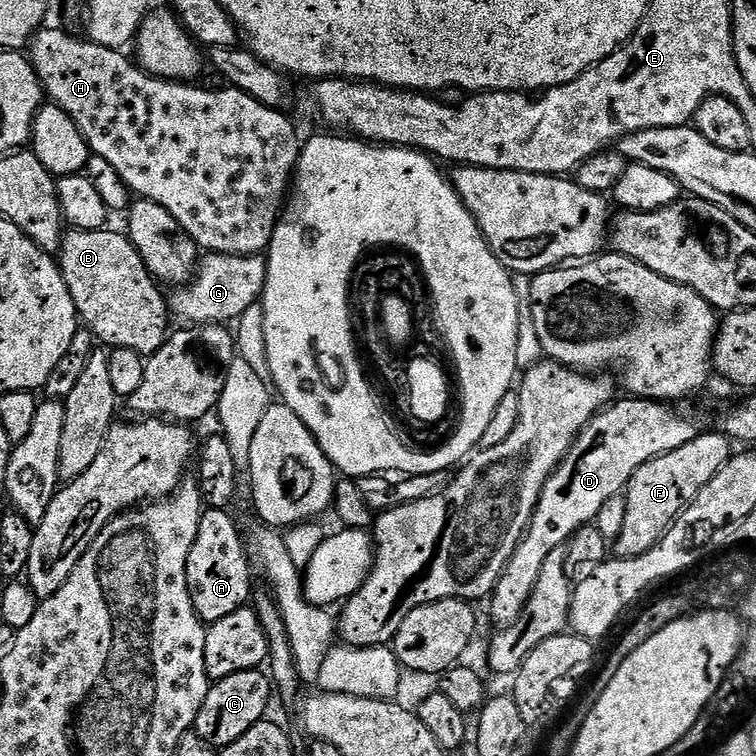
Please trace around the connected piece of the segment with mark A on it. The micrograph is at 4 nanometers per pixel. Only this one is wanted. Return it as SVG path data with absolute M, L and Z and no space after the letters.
M208 508L202 514L198 538L186 562L186 578L194 610L208 626L226 618L226 614L234 614L234 610L245 607L254 592L252 568L248 565L250 552L248 548L248 552L244 549L240 528L232 514L222 508Z

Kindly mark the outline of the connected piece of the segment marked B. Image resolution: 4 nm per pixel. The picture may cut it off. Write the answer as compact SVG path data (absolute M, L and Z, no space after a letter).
M72 230L65 235L64 245L58 253L60 273L64 276L66 286L70 290L70 298L74 298L77 317L83 327L95 334L97 341L109 349L129 348L141 354L157 352L170 335L168 316L170 304L163 296L161 285L155 276L142 262L138 250L123 231L101 230L99 232L81 232Z

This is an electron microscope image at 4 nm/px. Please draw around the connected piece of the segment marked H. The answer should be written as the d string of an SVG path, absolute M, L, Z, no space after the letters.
M45 26L36 33L30 45L30 59L32 67L36 69L47 99L57 104L70 118L74 118L76 125L82 130L86 142L92 148L97 157L101 156L130 187L137 193L137 197L158 202L158 206L166 206L178 222L182 222L182 228L186 230L199 247L206 252L219 255L257 255L263 253L273 238L276 223L286 208L286 201L290 196L290 185L294 180L296 164L300 160L302 140L296 137L296 128L283 115L283 111L266 106L255 100L250 94L240 92L231 86L220 86L217 92L211 92L208 88L195 88L192 82L177 82L174 80L162 80L159 76L152 76L140 67L139 63L127 60L123 51L115 48L107 48L101 44L92 43L91 39L79 40L60 28Z

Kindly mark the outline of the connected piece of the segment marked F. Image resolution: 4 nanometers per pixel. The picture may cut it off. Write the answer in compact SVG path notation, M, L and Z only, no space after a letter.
M701 431L694 442L686 442L686 446L678 446L678 450L670 450L639 468L630 478L628 487L623 493L626 502L626 518L622 521L622 534L614 541L614 552L617 557L646 554L660 539L668 533L672 523L679 518L692 499L726 466L726 462L734 455L733 441L723 431Z

